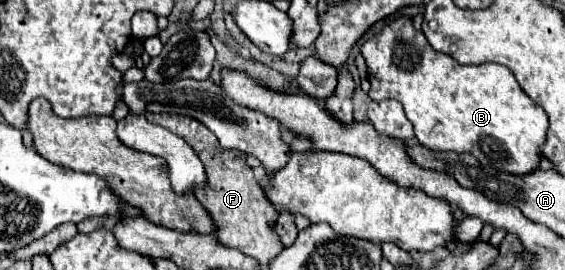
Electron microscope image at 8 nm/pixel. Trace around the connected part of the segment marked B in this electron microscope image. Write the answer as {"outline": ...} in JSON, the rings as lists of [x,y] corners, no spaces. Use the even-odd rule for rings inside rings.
{"outline":[[[399,17],[381,33],[371,37],[363,47],[361,53],[369,67],[369,81],[371,91],[369,97],[373,101],[395,99],[403,105],[407,119],[415,127],[415,137],[419,143],[431,151],[455,151],[455,153],[471,153],[479,159],[481,165],[493,167],[511,175],[529,175],[539,169],[541,149],[547,141],[549,131],[549,117],[547,113],[533,103],[511,71],[503,65],[485,63],[485,65],[459,65],[449,55],[443,55],[429,47],[423,31],[417,31],[409,17]]]}

